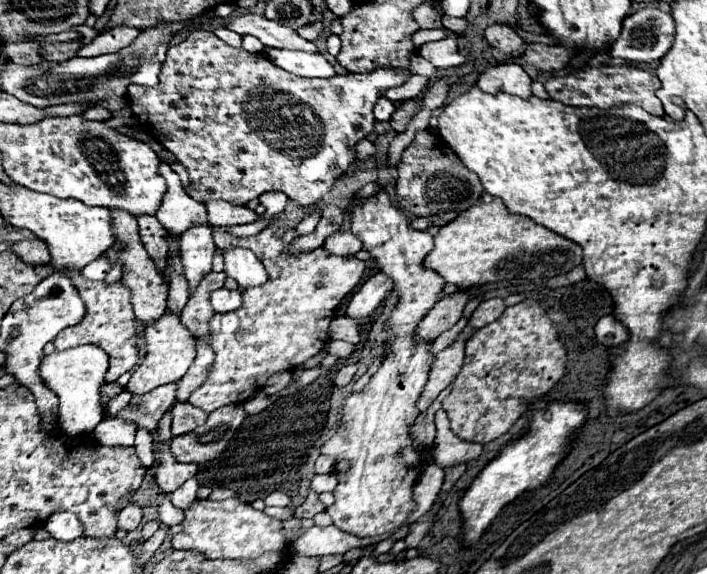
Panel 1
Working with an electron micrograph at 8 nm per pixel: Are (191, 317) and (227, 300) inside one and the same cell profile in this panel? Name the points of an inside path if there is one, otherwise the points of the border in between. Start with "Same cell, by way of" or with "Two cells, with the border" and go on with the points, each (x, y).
Two cells, with the border (215, 314), (214, 308), (211, 306), (210, 303), (210, 297), (214, 291), (221, 289), (223, 286)

